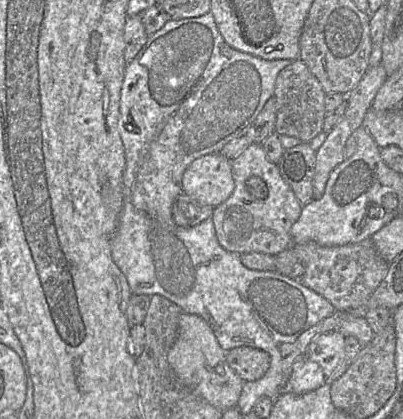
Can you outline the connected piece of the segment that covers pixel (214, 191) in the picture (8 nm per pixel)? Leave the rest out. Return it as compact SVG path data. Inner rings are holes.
M221 152L195 159L185 170L181 186L183 193L202 204L220 205L235 188L231 160Z

